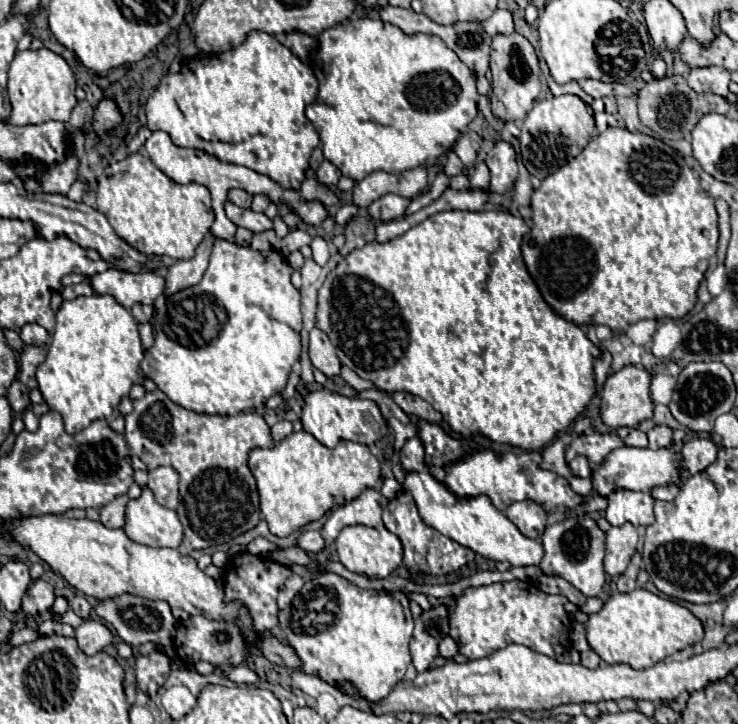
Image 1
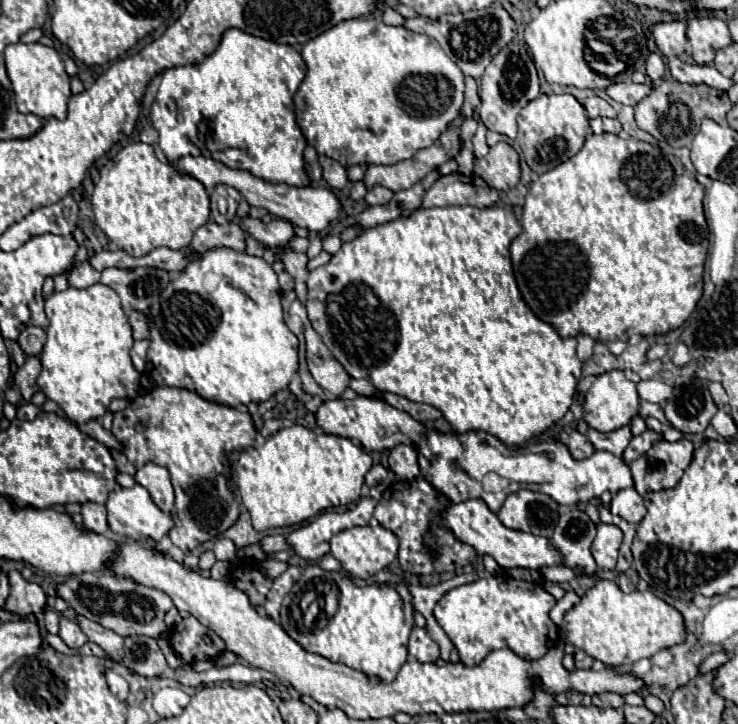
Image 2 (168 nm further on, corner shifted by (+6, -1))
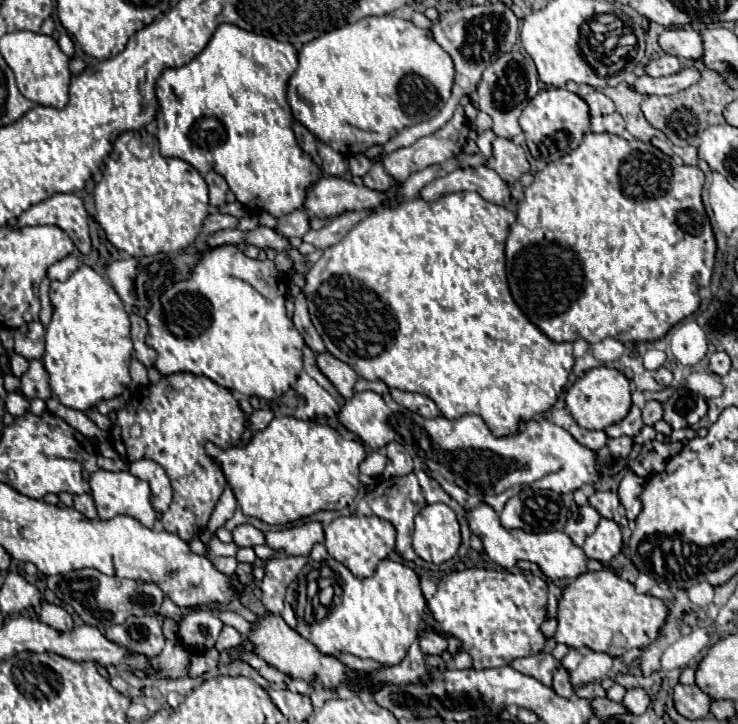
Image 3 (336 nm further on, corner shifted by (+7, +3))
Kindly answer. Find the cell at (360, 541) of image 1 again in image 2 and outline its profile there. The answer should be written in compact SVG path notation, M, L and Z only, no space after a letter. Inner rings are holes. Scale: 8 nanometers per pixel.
M375 523L375 527L365 525L365 527L343 529L331 537L331 555L341 563L341 569L345 569L349 575L361 577L361 579L369 579L369 577L377 575L391 561L395 561L397 547L399 547L399 541L393 535L393 531L387 531L385 527L381 527L377 523Z

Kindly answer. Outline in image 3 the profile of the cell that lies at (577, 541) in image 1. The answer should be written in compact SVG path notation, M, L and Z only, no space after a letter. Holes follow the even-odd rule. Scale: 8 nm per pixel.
M590 505L580 507L578 513L574 513L574 515L568 519L568 523L566 523L566 527L564 527L564 533L572 539L574 545L582 547L584 539L596 531L598 521L600 521L600 515L596 513L596 509L592 509Z

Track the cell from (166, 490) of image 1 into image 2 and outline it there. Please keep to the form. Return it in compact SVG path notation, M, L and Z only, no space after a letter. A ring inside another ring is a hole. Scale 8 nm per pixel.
M147 463L141 469L137 469L133 479L151 493L155 505L163 513L169 513L173 509L175 495L173 495L173 487L169 481L169 471L165 467L155 465L155 463Z

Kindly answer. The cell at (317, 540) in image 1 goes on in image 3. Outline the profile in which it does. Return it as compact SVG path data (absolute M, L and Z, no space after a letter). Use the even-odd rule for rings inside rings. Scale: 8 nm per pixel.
M240 525L232 531L234 535L234 543L238 547L256 547L256 545L264 545L264 533L258 531L256 527L252 525Z

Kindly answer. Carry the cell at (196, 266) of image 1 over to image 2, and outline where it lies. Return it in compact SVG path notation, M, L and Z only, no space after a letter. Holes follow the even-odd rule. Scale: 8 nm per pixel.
M207 221L203 227L197 229L189 247L197 249L199 253L205 253L213 247L229 247L245 253L245 233L235 221L231 221L229 225L217 225L215 221Z

